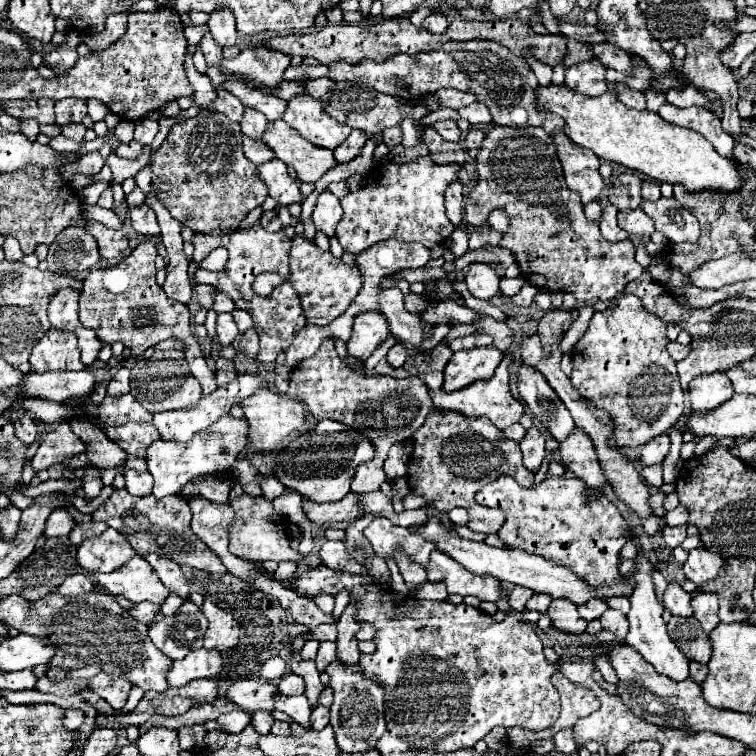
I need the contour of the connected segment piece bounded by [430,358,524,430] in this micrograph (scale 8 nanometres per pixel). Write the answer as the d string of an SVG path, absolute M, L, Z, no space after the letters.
M504 358L502 364L496 368L496 374L492 376L492 380L480 380L476 384L470 384L468 388L462 388L458 392L452 392L452 394L446 394L444 390L434 390L430 392L432 400L434 400L434 408L436 410L442 410L442 412L464 412L466 418L478 418L478 416L486 416L488 420L492 420L492 424L500 430L506 430L508 426L516 424L520 420L520 416L524 414L524 406L514 400L514 396L510 394L510 386L508 386L508 368L510 368L512 360L510 358Z

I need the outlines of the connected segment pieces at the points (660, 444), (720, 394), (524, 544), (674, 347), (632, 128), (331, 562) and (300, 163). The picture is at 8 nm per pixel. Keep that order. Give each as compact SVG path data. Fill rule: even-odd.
M666 434L650 440L644 448L642 448L642 454L640 454L640 462L644 466L652 466L652 464L660 464L666 454L670 450L670 438Z
M716 372L708 376L694 378L688 386L688 396L690 396L690 406L696 412L704 412L710 408L720 406L724 400L728 400L734 394L732 382L728 380L726 374Z
M498 476L476 492L476 502L508 514L498 532L508 548L550 558L568 566L590 586L602 586L620 578L620 550L626 544L624 528L628 526L620 510L606 496L594 496L592 502L588 502L586 494L588 488L584 488L580 478L546 478L536 488L522 488L512 476Z
M670 342L668 344L668 354L672 356L672 360L676 360L676 362L680 362L680 360L684 360L688 354L690 354L690 346L682 346L682 344L678 344L678 342Z
M566 84L538 86L536 92L540 110L554 112L564 118L564 134L572 140L572 144L592 150L606 162L622 164L660 182L684 184L688 192L702 188L734 192L744 184L734 160L722 158L702 134L670 124L656 112L632 110L624 106L614 92L604 92L602 96L592 98L572 92Z
M328 540L322 548L320 548L320 558L322 562L332 568L332 570L338 570L338 572L349 572L353 574L366 574L367 569L358 564L355 560L350 560L348 552L346 552L346 546L342 542L334 542L334 540Z
M274 120L268 124L264 144L276 152L276 158L292 166L302 182L318 182L328 168L336 166L332 150L310 144L284 120Z

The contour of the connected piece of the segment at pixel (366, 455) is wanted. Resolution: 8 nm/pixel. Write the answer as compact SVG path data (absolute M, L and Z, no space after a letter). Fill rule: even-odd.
M318 420L318 424L288 442L278 454L272 464L274 478L292 488L300 496L314 500L314 502L328 502L328 500L342 500L346 492L350 492L350 484L354 480L356 468L374 456L374 446L368 442L366 436L360 432L346 428L334 420Z

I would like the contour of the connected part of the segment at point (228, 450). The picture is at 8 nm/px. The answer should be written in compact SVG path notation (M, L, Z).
M224 416L210 424L204 432L198 432L188 442L164 442L156 440L152 446L148 446L146 452L146 466L148 472L154 478L152 494L156 498L164 498L168 494L178 494L182 486L186 486L190 480L206 474L214 474L220 468L232 468L236 462L238 452L248 444L248 422L242 418Z

